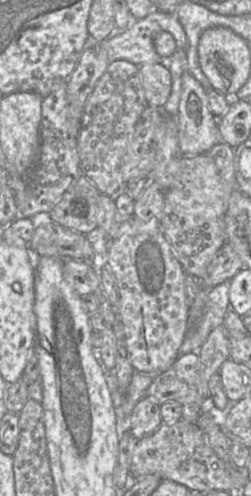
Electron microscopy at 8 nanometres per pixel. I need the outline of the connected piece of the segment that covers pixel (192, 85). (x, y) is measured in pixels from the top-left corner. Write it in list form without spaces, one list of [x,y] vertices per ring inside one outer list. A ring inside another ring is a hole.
[[[185,71],[182,76],[182,93],[175,119],[178,125],[179,147],[182,155],[198,155],[222,142],[218,118],[210,111],[207,92],[188,71]]]

